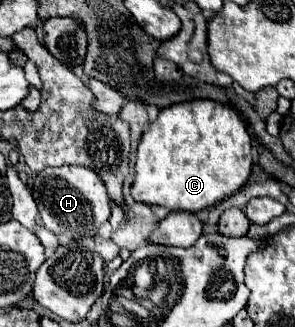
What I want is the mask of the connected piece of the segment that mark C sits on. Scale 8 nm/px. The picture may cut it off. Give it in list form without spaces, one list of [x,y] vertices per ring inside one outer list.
[[[194,99],[164,107],[148,131],[144,131],[136,153],[136,177],[132,183],[132,197],[148,205],[166,205],[168,209],[182,209],[198,213],[222,197],[236,193],[252,175],[252,137],[246,123],[236,109],[210,99]]]

